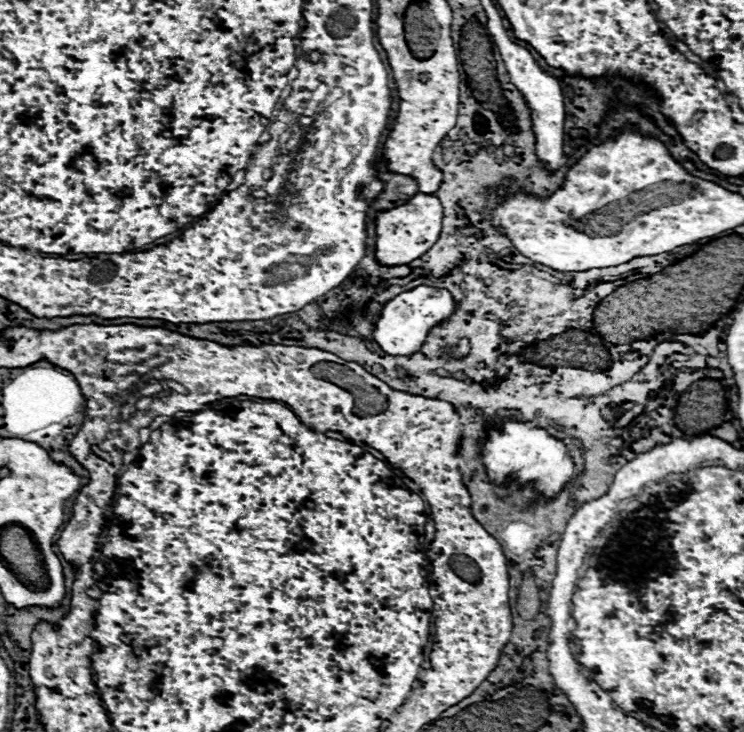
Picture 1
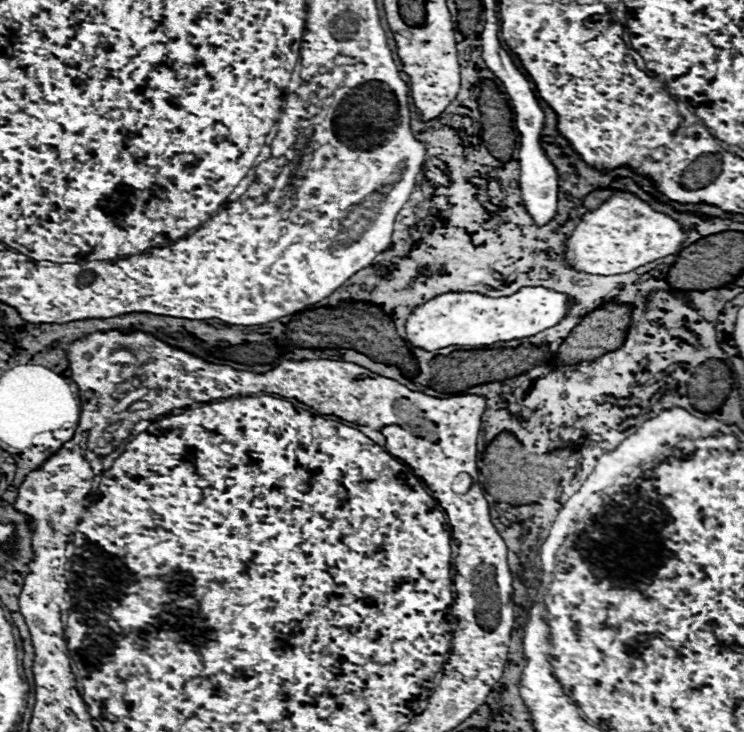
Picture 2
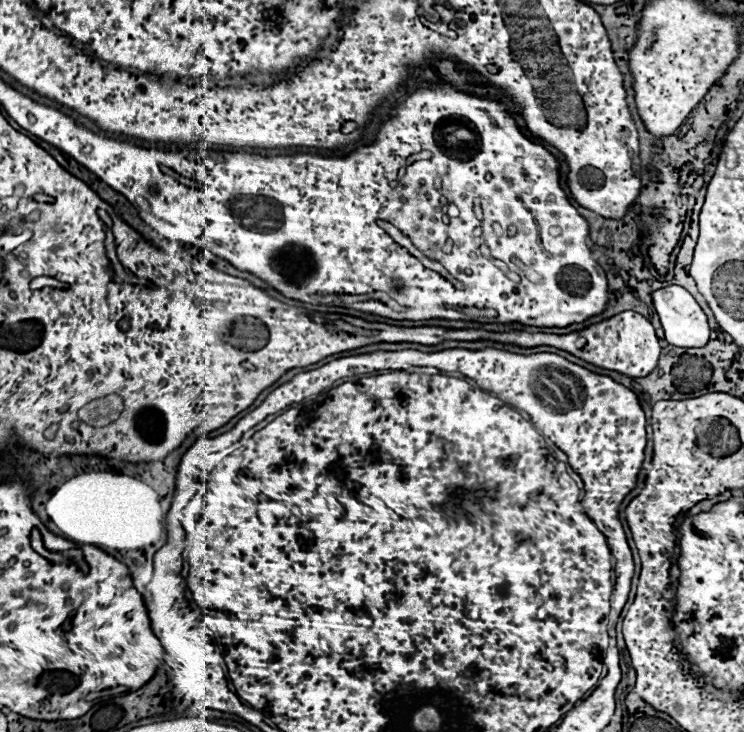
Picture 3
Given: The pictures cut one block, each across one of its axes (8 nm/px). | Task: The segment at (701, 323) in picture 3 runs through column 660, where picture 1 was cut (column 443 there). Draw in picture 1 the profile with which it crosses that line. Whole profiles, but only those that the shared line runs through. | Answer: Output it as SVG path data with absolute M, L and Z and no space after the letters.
M422 284L422 286L414 288L414 290L398 294L394 300L390 300L382 308L382 314L380 314L378 322L376 322L374 338L382 346L382 350L392 354L392 356L414 354L426 342L426 336L428 336L430 328L440 326L442 322L450 320L454 310L456 310L456 302L454 302L454 296L448 290Z

